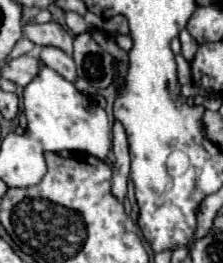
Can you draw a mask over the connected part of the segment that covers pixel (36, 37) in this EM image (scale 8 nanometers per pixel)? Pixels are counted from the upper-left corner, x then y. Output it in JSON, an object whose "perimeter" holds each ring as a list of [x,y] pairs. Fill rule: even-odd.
{"perimeter":[[[30,21],[30,23],[24,25],[24,35],[32,43],[36,43],[40,47],[52,45],[52,47],[58,47],[64,53],[72,55],[72,41],[74,41],[74,37],[62,25],[58,25],[56,21],[48,21],[48,23]]]}

